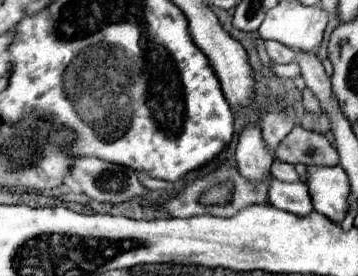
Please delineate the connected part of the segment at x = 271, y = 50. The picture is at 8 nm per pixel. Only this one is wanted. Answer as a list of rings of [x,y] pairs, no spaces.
[[[266,40],[264,46],[266,46],[266,52],[268,52],[270,60],[276,62],[276,64],[288,64],[288,62],[294,60],[294,52],[290,48],[286,48],[284,44],[278,44],[274,40]]]

